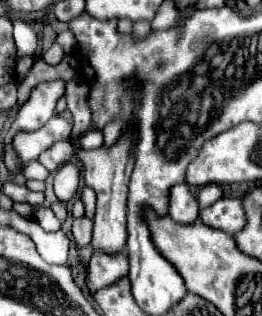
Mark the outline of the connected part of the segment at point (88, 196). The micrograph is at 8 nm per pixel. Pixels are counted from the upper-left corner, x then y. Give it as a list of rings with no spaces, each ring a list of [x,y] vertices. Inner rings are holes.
[[[83,187],[81,189],[81,199],[85,203],[85,215],[93,217],[93,213],[95,213],[95,191],[91,187]]]

